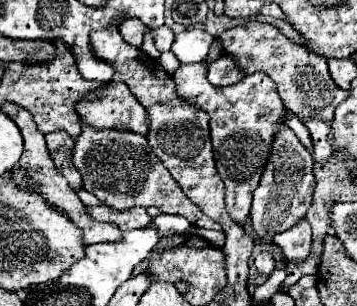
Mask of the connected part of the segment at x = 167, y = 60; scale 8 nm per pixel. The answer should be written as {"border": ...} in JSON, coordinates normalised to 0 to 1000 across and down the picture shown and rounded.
{"border":[[[476,163],[454,170],[454,176],[448,176],[448,190],[443,190],[443,203],[448,203],[448,216],[454,216],[471,242],[482,242],[482,235],[504,216],[504,203],[493,196],[493,183],[487,183]]]}

